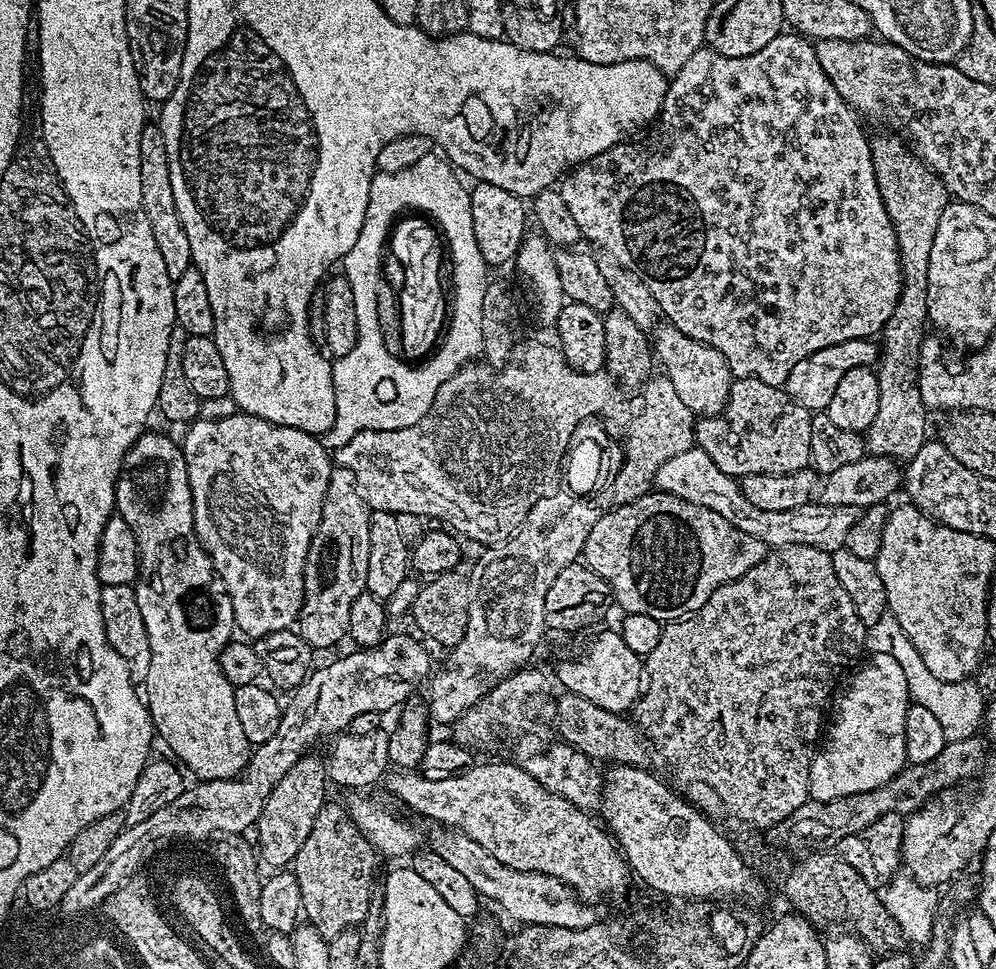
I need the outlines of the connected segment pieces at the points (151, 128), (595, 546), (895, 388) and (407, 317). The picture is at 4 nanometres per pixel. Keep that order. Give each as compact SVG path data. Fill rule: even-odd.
M145 123L142 139L138 142L138 158L142 170L142 208L146 210L146 218L150 218L150 230L154 233L154 242L158 242L162 262L166 262L166 274L175 282L178 278L182 278L187 268L193 267L193 262L190 254L190 238L186 238L182 218L178 218L178 206L174 206L174 186L170 186L170 162L166 154L166 134L162 134L159 123Z
M649 490L637 500L616 507L620 508L613 512L601 511L598 522L594 522L594 530L590 530L590 538L586 538L582 560L608 583L611 599L615 603L617 600L625 613L650 614L650 618L661 622L690 616L714 590L742 578L746 570L758 566L770 551L768 545L746 534L746 530L738 530L738 526L726 522L722 514L706 506L694 506L694 502L686 502L671 492Z
M875 136L871 137L872 161L874 162L874 176L878 182L878 190L882 194L882 202L894 226L894 234L898 242L900 255L900 297L894 306L894 314L886 322L882 339L878 344L878 367L875 369L878 378L878 414L874 414L874 422L870 422L866 433L866 448L871 455L889 456L897 462L907 462L922 450L926 442L924 431L928 428L928 420L924 417L926 407L922 394L919 393L917 368L919 366L920 348L926 337L928 324L928 271L930 270L930 246L934 246L934 234L938 230L938 218L948 209L950 195L947 186L939 179L915 151L906 143L905 137Z
M420 214L397 219L390 232L390 244L396 247L396 256L404 267L404 289L400 292L400 348L408 362L420 362L439 348L452 325L452 252L440 225Z

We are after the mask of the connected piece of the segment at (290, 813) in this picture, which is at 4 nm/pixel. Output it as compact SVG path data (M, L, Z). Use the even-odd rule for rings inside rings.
M312 755L301 756L298 762L294 762L294 766L290 770L286 770L282 782L278 782L278 786L274 786L270 798L266 798L266 802L262 806L262 814L255 822L254 833L256 832L257 838L260 839L260 844L258 843L259 859L264 864L268 863L272 870L280 870L293 863L307 835L310 834L318 812L326 803L324 787L329 787L330 784L328 770L321 757L319 760L318 757Z

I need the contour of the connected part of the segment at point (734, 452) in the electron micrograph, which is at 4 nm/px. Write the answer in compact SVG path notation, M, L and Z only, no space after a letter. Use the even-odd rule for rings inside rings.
M745 376L733 379L725 411L716 416L703 417L695 425L694 440L703 452L710 454L718 470L731 476L743 478L754 474L790 474L809 467L812 417L813 413L794 402L794 398L790 398L783 387Z

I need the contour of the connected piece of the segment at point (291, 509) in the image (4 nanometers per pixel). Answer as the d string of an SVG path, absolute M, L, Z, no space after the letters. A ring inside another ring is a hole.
M230 414L221 421L206 421L197 418L187 425L185 432L188 433L185 434L184 440L182 439L182 447L186 458L186 470L190 478L196 538L206 550L208 557L212 559L212 565L216 568L217 574L222 578L222 582L230 594L230 602L234 606L236 628L244 631L245 633L241 633L248 638L257 638L274 631L291 629L300 618L300 607L304 601L304 569L308 559L308 547L320 521L322 502L326 498L326 486L330 482L330 474L334 467L334 460L329 449L325 448L313 433L283 428L257 416L243 414Z

